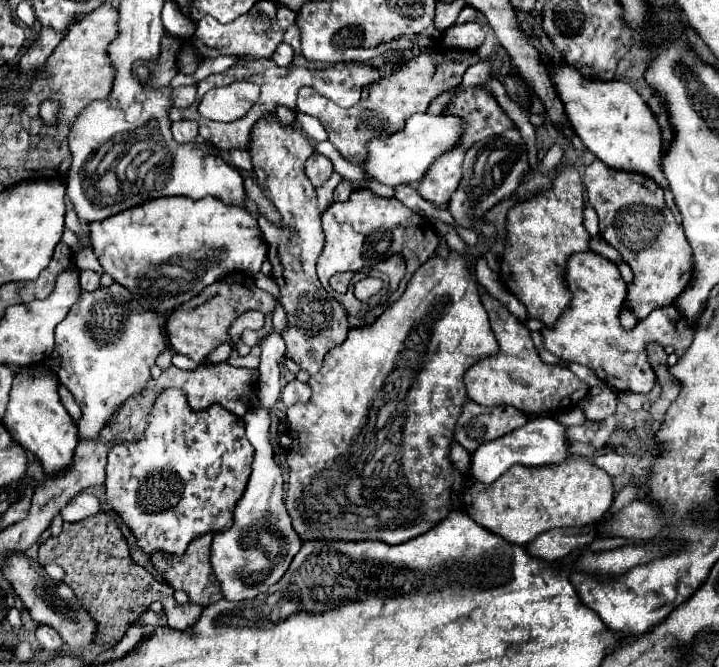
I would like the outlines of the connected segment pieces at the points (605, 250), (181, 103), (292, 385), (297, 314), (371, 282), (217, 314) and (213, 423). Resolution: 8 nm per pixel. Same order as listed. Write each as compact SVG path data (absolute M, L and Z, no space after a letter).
M601 236L591 238L591 241L589 242L589 249L607 257L613 262L623 261L619 252L616 251L614 247L609 245Z
M195 85L173 89L173 91L171 91L173 105L175 105L175 107L189 107L189 105L193 105L193 101L195 101L195 91L197 91Z
M299 379L289 381L283 387L283 405L291 407L293 403L307 403L311 397L311 387L307 383L301 383Z
M277 117L261 119L253 127L251 139L249 153L253 157L257 183L281 215L281 227L273 227L263 215L259 215L257 221L269 247L267 257L273 265L271 277L279 285L281 305L287 311L287 327L283 331L287 357L315 375L323 365L325 353L345 341L349 321L345 307L323 289L315 273L315 261L323 251L325 237L321 229L321 213L317 209L317 191L303 171L305 161L313 153L313 145L305 133L297 133L293 127L281 127Z
M365 277L365 279L361 279L361 281L357 281L357 283L353 285L355 297L357 297L359 301L363 301L363 303L367 303L375 293L379 293L379 289L381 289L381 283L379 283L379 279L375 279L375 277Z
M241 271L225 277L219 281L219 293L211 299L207 299L203 305L195 307L195 309L185 309L185 307L177 307L169 321L167 321L167 335L169 335L169 343L171 347L181 353L181 355L187 355L191 357L195 363L205 363L207 361L207 355L211 355L211 351L215 351L219 345L223 343L229 343L231 349L233 349L233 343L231 343L231 337L229 337L229 327L231 323L243 315L245 311L261 311L265 315L265 331L267 333L271 329L271 313L273 313L273 307L275 307L275 299L271 293L267 291L261 291L253 277L251 275L245 275Z
M179 389L161 391L153 405L145 437L135 443L115 445L107 457L105 503L133 531L139 549L147 555L153 555L157 551L181 555L195 537L227 531L233 525L235 505L245 493L251 475L253 445L245 437L243 419L229 413L221 405L193 411L185 401L185 395L181 393L183 391Z

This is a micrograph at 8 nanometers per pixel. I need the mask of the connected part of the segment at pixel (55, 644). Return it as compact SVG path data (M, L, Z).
M39 625L37 641L39 641L39 645L43 649L49 649L49 651L55 651L55 649L59 649L63 645L61 635L53 627L49 627L49 625Z

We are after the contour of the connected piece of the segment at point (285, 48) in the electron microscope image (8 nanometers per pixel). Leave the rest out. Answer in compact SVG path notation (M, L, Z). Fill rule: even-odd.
M281 43L281 47L277 47L277 51L273 53L273 61L279 65L279 67L289 67L293 63L293 49L287 45L287 43Z

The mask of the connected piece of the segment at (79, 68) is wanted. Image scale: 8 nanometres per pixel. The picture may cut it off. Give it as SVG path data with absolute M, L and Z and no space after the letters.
M105 5L69 27L65 39L55 47L45 63L45 69L49 65L47 73L55 81L55 87L61 87L61 103L69 103L69 109L75 109L75 113L79 113L91 101L107 99L113 89L115 67L111 65L107 53L111 39L117 39L117 9L113 5Z

